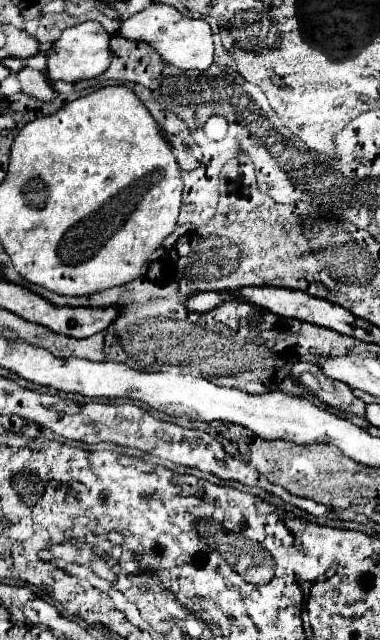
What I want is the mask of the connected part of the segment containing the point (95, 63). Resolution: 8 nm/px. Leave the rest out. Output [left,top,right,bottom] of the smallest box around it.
[47,21,111,83]

